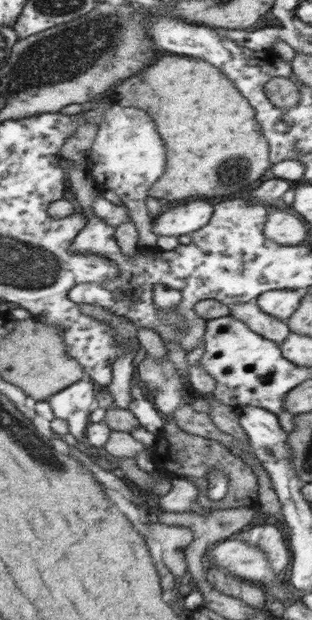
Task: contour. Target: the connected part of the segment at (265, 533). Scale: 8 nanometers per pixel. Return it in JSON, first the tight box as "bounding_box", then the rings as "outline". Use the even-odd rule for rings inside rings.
{"bounding_box":[237,521,290,574],"outline":[[[273,521],[249,528],[246,532],[241,531],[237,538],[251,545],[258,545],[260,549],[264,550],[276,574],[288,566],[288,562],[290,562],[289,548],[282,538],[281,530]]]}

